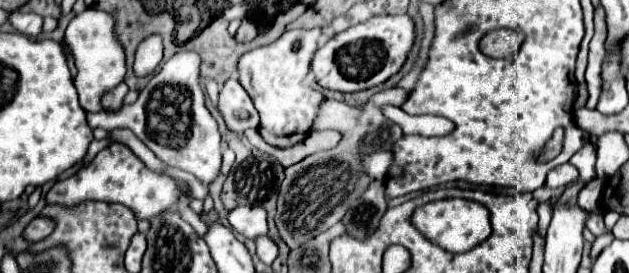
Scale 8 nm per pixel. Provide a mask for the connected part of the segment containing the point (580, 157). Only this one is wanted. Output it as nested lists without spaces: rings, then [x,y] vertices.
[[[587,142],[569,162],[579,170],[579,178],[575,182],[571,182],[569,186],[573,184],[583,184],[583,182],[589,182],[597,176],[597,170],[595,170],[595,148],[591,142]]]

